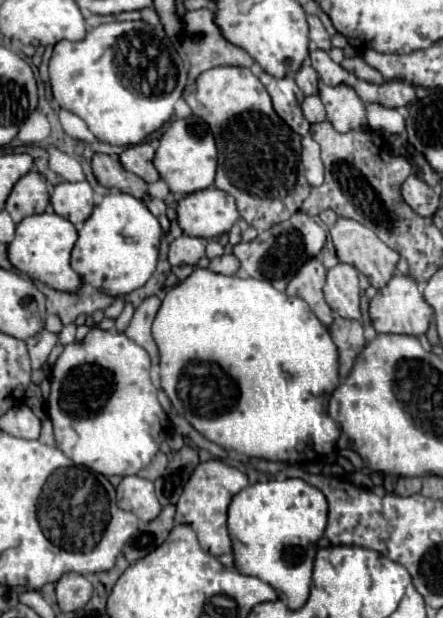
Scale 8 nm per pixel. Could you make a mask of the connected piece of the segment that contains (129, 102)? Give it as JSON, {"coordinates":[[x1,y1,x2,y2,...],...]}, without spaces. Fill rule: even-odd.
{"coordinates":[[112,22,112,24,100,24,92,28,84,40,80,42,68,42,62,40,54,46,54,54,50,58,50,84,54,100,60,104,60,108,70,110,72,114,80,116,90,132,112,146,134,146,140,144,148,134,160,130,174,114,174,102,182,96,186,88,188,76,138,76,136,72,132,78,126,74,120,74,116,66,116,44,120,38,126,36,138,36,138,22]]}

